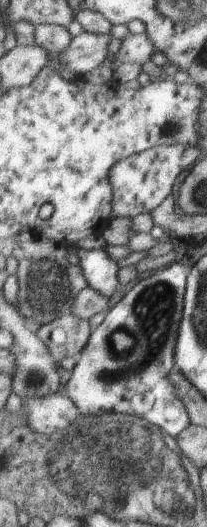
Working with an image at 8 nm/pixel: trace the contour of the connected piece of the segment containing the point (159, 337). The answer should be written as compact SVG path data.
M173 263L165 269L154 271L136 285L130 285L123 298L92 331L90 342L81 352L65 388L66 394L77 404L81 414L123 414L140 417L174 438L191 425L187 408L177 395L177 387L170 380L170 375L178 369L175 352L185 315L188 272L189 269L182 263Z

